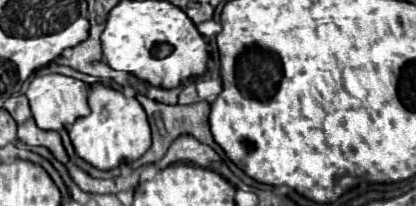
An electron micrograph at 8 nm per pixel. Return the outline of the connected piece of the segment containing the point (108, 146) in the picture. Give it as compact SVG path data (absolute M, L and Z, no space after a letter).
M94 83L88 93L88 103L90 115L76 119L76 123L70 129L72 145L84 161L94 165L96 169L106 171L122 163L140 159L146 153L146 149L152 145L150 125L136 97L124 97L122 91L104 87L102 83Z

